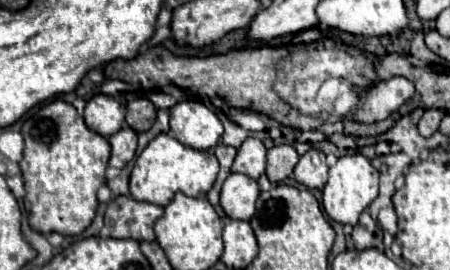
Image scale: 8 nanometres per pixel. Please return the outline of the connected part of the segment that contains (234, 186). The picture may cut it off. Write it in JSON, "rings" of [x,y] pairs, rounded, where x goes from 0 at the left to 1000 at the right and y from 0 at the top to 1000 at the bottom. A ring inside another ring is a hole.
{"rings":[[[511,644],[489,711],[489,763],[516,815],[556,815],[569,785],[578,689],[542,644]]]}

